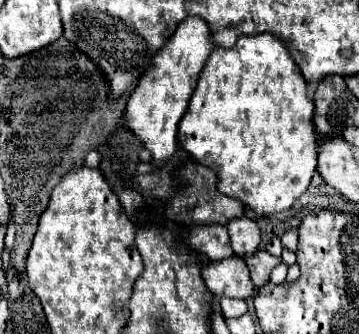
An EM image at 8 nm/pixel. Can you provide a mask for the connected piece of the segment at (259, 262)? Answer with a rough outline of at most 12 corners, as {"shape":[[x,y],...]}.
{"shape":[[268,251],[244,255],[256,287],[268,283],[272,269],[282,263]]}

